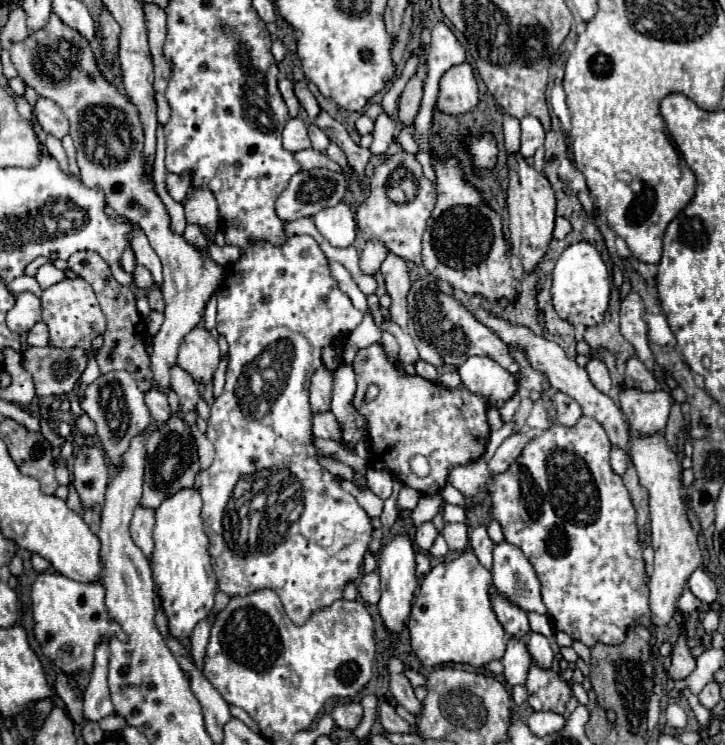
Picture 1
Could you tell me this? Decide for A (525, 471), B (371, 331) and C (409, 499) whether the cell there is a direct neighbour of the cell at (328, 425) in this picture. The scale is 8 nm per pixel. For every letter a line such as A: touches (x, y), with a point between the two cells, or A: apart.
A: apart
B: apart
C: apart

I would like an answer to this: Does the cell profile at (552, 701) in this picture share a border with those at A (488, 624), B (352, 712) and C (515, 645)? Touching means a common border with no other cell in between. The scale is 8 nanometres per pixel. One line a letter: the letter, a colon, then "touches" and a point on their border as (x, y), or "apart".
A: apart
B: apart
C: touches (527, 674)

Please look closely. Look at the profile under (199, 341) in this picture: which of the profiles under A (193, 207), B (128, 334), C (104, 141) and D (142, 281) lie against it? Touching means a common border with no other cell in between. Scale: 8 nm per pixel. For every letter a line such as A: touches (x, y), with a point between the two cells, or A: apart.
A: apart
B: apart
C: touches (183, 339)
D: apart

